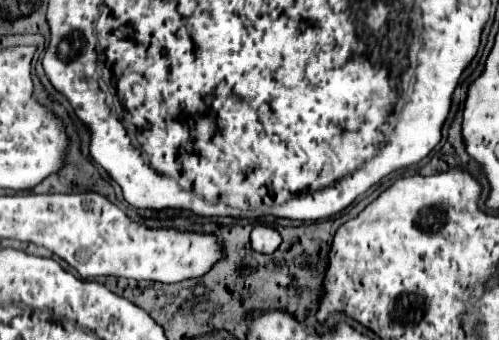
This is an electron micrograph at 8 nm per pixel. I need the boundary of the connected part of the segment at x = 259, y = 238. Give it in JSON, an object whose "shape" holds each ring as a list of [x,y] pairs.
{"shape":[[[255,226],[251,232],[251,248],[263,254],[271,254],[279,248],[281,234],[271,226]]]}

